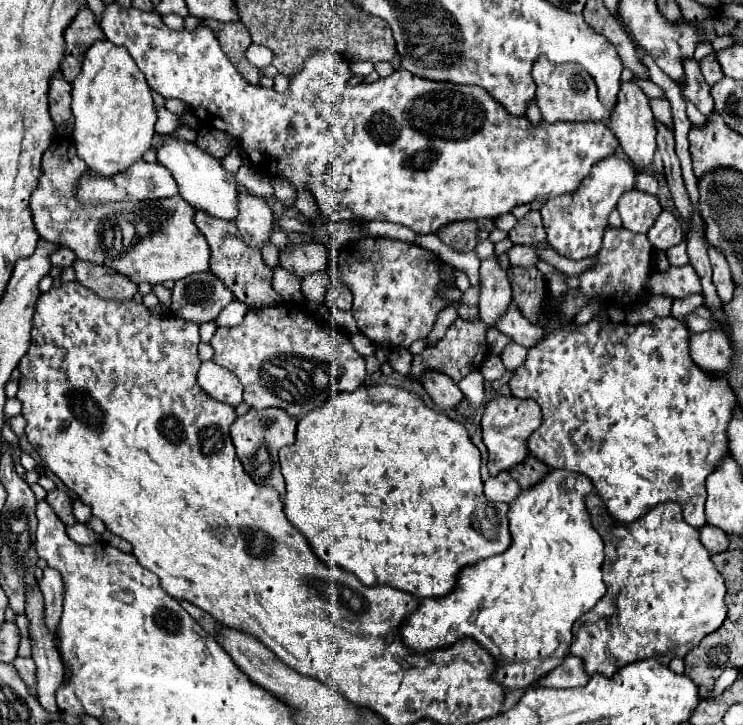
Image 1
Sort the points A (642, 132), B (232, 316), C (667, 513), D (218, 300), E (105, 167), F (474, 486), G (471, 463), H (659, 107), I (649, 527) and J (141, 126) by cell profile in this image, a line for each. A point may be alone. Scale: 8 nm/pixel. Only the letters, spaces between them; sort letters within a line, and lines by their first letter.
A
B
C I
D
E J
F G
H

